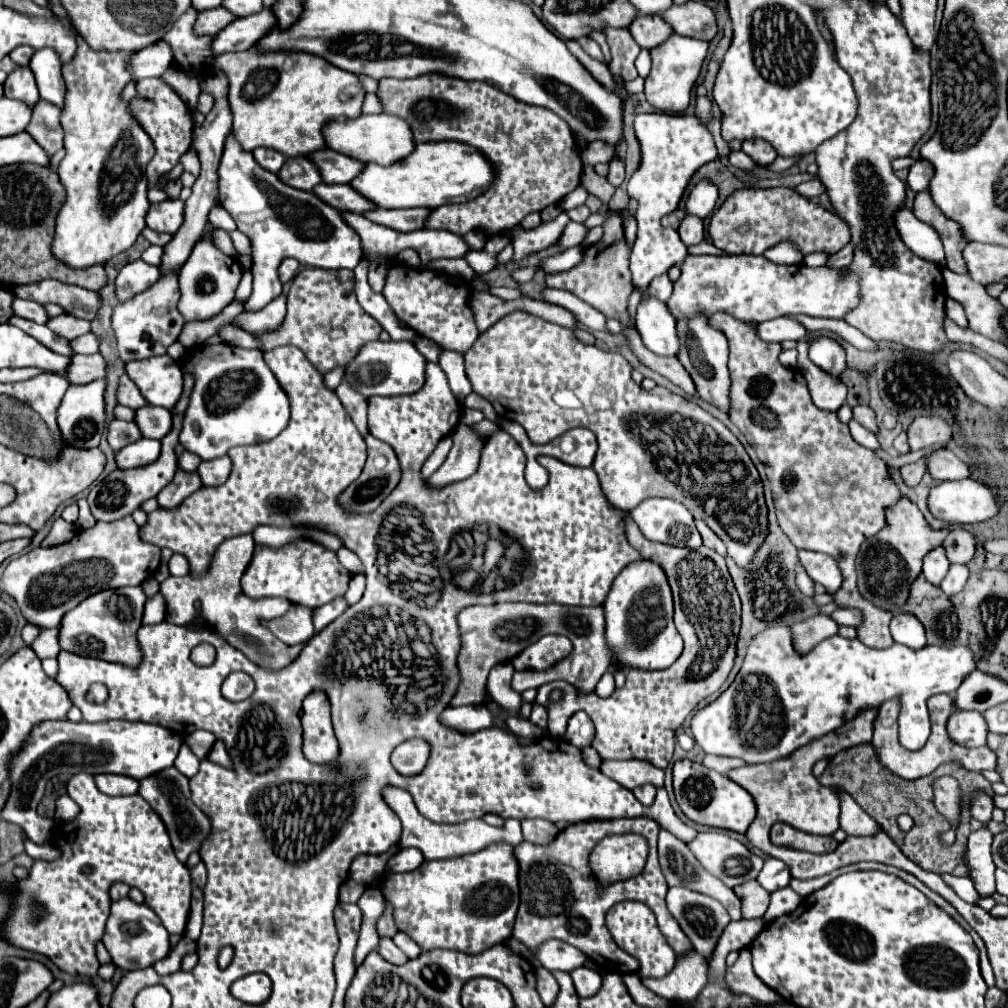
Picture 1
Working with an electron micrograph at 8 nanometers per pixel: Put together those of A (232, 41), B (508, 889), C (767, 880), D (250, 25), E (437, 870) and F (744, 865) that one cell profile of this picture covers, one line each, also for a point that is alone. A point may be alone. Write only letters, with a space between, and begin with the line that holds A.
A D
B E
C
F

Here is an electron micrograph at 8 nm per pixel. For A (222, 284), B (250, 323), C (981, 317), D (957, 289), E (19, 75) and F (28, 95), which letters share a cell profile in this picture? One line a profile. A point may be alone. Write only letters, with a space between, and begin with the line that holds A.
A
B
C D
E F

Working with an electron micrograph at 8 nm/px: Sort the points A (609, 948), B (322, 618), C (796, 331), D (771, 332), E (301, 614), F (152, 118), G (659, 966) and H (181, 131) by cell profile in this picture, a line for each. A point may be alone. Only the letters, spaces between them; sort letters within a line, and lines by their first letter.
A
B
C D
E
F H
G

